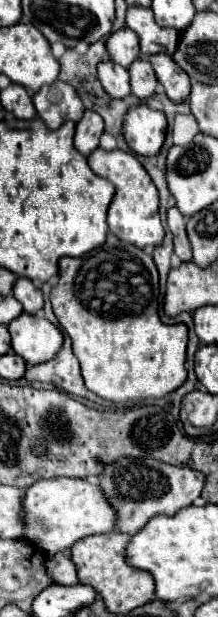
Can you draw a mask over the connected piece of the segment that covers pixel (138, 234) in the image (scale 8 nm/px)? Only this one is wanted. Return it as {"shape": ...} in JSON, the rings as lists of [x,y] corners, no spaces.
{"shape":[[[94,149],[88,155],[88,163],[92,171],[100,177],[106,177],[110,183],[114,183],[116,193],[108,209],[108,227],[110,231],[136,247],[146,247],[146,245],[160,245],[164,239],[164,227],[158,215],[158,191],[148,175],[148,171],[142,167],[142,163],[132,155],[124,153],[120,149],[114,151],[104,151],[104,149]]]}

